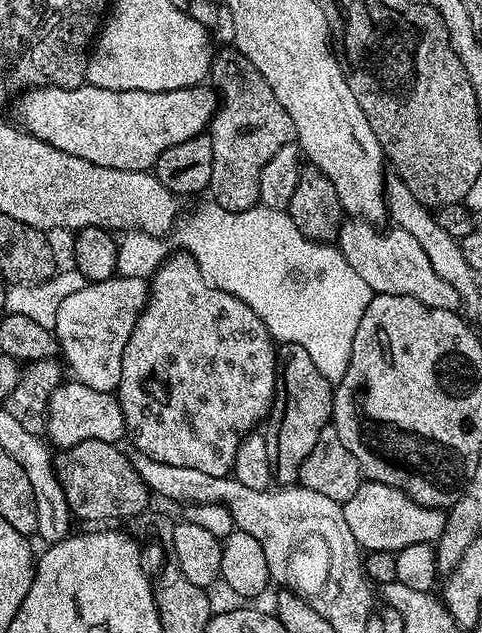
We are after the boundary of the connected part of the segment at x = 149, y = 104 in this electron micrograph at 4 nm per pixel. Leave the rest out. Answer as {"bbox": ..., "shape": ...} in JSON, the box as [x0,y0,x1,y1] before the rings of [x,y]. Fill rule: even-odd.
{"bbox":[19,83,217,173],"shape":[[[84,83],[75,89],[28,89],[21,100],[19,113],[23,116],[22,128],[37,139],[48,141],[69,155],[89,159],[89,163],[138,173],[150,170],[156,159],[169,151],[169,147],[177,147],[177,143],[185,143],[185,139],[200,136],[215,118],[217,108],[216,90],[207,83],[190,85],[177,91],[113,91]]]}

